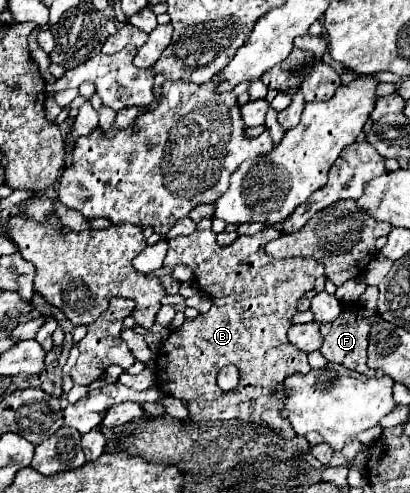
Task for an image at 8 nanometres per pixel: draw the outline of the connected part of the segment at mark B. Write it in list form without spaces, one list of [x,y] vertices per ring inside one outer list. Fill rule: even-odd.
[[[265,228],[255,236],[239,236],[233,244],[219,246],[213,230],[195,230],[189,236],[169,240],[163,266],[187,264],[197,278],[199,290],[211,298],[213,306],[207,314],[199,314],[195,320],[187,318],[163,340],[155,356],[155,374],[163,394],[175,396],[187,404],[191,420],[243,420],[271,428],[281,438],[293,440],[297,434],[289,428],[289,420],[281,416],[281,396],[277,396],[277,384],[295,372],[309,372],[311,366],[307,362],[307,352],[301,352],[287,340],[287,330],[291,328],[291,318],[297,314],[297,300],[313,288],[313,282],[325,274],[325,268],[321,262],[311,258],[275,260],[267,256],[263,246],[279,236],[281,233],[277,230]],[[227,364],[239,368],[239,386],[231,392],[223,392],[215,380],[219,370]]]

